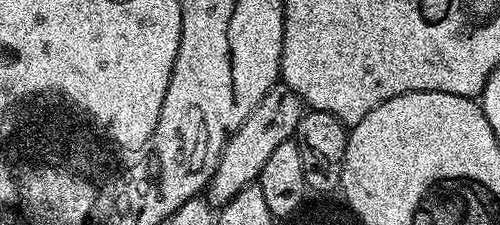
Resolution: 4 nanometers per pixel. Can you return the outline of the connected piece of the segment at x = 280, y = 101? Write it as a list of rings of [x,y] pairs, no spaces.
[[[277,82],[258,102],[258,106],[242,122],[242,126],[235,134],[230,136],[224,144],[224,152],[220,156],[220,161],[216,167],[216,173],[210,181],[211,199],[217,205],[223,206],[243,190],[249,184],[259,181],[262,166],[274,154],[274,149],[282,146],[282,142],[293,139],[296,134],[298,122],[304,117],[306,105],[290,86],[283,82]]]

